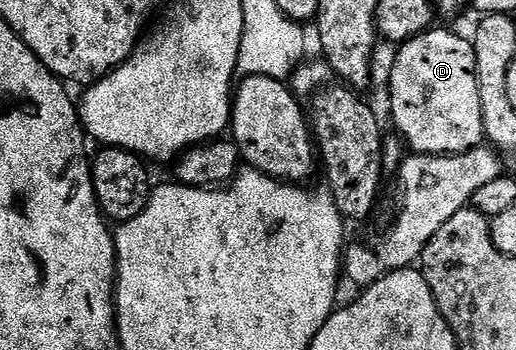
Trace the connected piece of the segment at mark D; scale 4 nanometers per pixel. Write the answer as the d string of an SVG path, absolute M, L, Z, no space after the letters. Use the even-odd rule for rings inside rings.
M431 27L419 37L412 37L397 46L394 66L390 69L390 117L394 120L397 136L415 154L441 157L452 153L467 153L483 144L486 132L482 118L480 83L476 79L476 51L469 36L449 33Z

